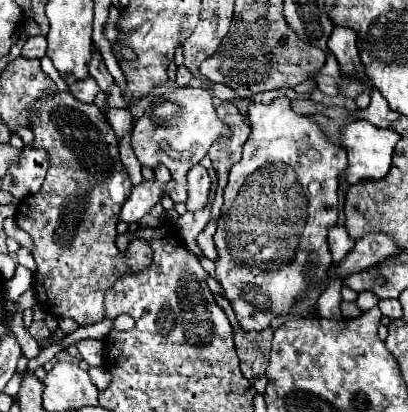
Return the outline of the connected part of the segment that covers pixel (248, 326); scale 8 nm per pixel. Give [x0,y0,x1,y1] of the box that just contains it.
[215,98,347,332]

